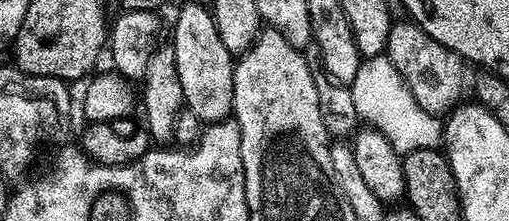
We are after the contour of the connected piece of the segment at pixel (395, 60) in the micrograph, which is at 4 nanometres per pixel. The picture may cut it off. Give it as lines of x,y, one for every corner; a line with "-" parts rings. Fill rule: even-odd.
412,21
394,22
385,50
391,65
399,69
407,89
411,89
411,97
415,97
427,113
441,117
462,102
466,64
461,56
447,49
447,45
439,45
439,41
435,41
435,37
428,35
422,27

